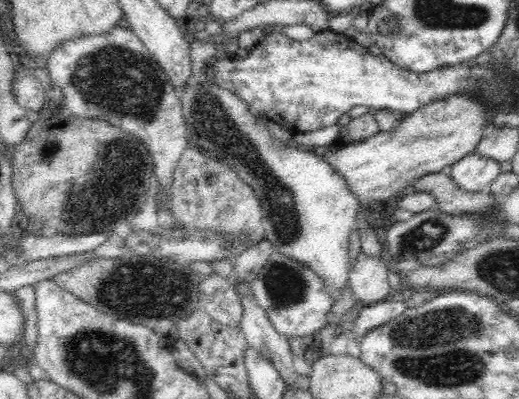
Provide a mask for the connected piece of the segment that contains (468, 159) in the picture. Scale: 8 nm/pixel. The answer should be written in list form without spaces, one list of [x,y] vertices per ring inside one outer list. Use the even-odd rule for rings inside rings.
[[[472,153],[451,165],[450,178],[466,192],[482,192],[490,187],[499,173],[498,162]]]

